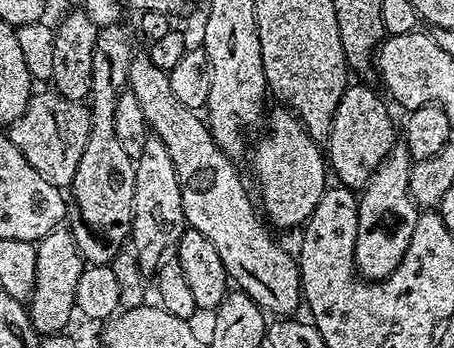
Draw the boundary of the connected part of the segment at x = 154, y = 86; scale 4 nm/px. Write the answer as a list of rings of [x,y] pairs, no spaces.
[[[137,54],[130,60],[127,88],[135,94],[139,102],[139,110],[143,110],[143,118],[149,123],[150,133],[163,138],[163,146],[167,146],[167,154],[171,154],[171,162],[175,162],[175,178],[179,178],[179,194],[183,194],[183,214],[186,225],[199,230],[203,238],[211,241],[211,246],[215,246],[219,258],[223,258],[223,266],[227,270],[230,281],[240,291],[246,292],[266,313],[274,312],[272,315],[277,318],[292,317],[296,313],[293,311],[297,307],[300,309],[303,304],[301,270],[297,267],[294,253],[280,248],[273,241],[272,234],[268,232],[270,229],[263,223],[254,199],[252,202],[249,198],[249,192],[245,189],[241,176],[233,166],[234,161],[214,142],[212,134],[209,133],[208,123],[202,117],[200,120],[197,117],[200,115],[194,109],[183,106],[183,102],[175,98],[175,93],[171,91],[169,74],[151,63],[148,55]]]

